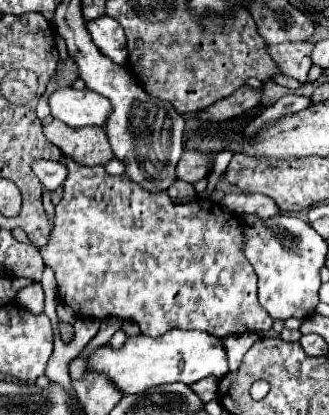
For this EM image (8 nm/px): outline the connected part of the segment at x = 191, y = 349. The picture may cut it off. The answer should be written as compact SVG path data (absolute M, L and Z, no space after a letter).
M171 329L159 337L133 335L127 337L121 349L113 349L109 343L101 345L89 353L85 363L89 371L105 375L125 395L143 393L151 387L175 381L191 385L209 375L221 379L229 371L223 343L217 341L217 337L207 335L203 331L187 331L187 329Z

